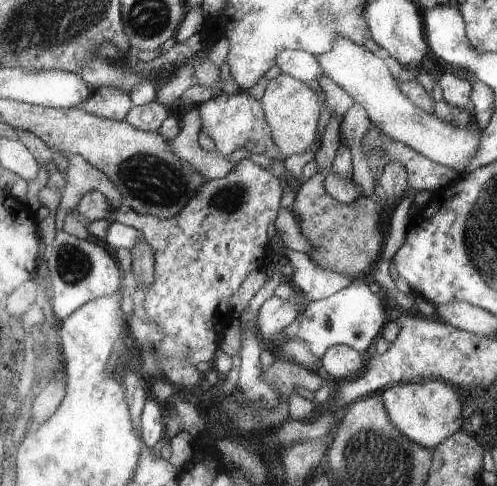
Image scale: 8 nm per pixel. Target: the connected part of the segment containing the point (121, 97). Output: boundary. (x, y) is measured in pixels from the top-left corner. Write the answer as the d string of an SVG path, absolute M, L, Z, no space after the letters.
M99 88L89 94L89 98L79 106L79 110L85 110L87 114L113 120L113 122L123 122L127 112L133 108L129 94L121 92L117 88Z

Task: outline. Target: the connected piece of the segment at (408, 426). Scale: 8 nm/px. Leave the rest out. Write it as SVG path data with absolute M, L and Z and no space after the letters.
M429 380L429 382L419 382L419 384L395 384L379 392L379 398L393 426L407 440L431 452L437 446L441 446L447 438L451 438L453 432L459 432L461 428L461 404L451 384L443 384L439 380Z

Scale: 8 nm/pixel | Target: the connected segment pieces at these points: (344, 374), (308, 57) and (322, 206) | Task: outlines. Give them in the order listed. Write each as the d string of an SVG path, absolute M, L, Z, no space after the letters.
M331 346L323 358L321 364L325 366L325 370L337 380L337 382L345 382L351 376L357 376L363 366L365 366L367 356L357 352L355 348L349 346Z
M283 50L277 56L277 66L283 70L283 74L287 74L287 76L303 82L303 84L309 84L317 78L323 78L323 66L309 52Z
M331 114L329 124L325 126L325 134L321 136L321 144L315 158L317 172L305 180L299 190L295 192L293 206L289 208L293 216L299 218L299 230L309 242L311 250L307 256L311 258L313 264L347 276L351 282L357 278L363 278L365 272L371 268L375 260L381 256L381 242L383 242L383 228L379 224L379 212L381 208L377 206L377 200L369 198L359 198L359 202L353 204L341 204L339 200L331 198L325 192L325 178L331 174L331 166L335 160L335 152L341 146L341 124L343 118Z

